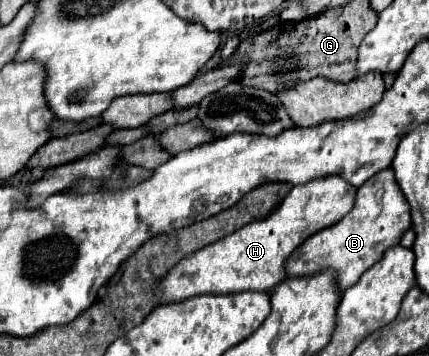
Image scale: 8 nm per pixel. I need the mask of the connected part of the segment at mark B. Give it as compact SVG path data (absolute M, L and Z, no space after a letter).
M384 169L358 189L356 205L344 219L328 229L318 231L290 255L290 259L286 261L286 275L304 277L332 267L336 271L340 291L344 291L354 285L364 271L380 261L390 247L398 245L410 225L410 207L394 179L394 171Z

